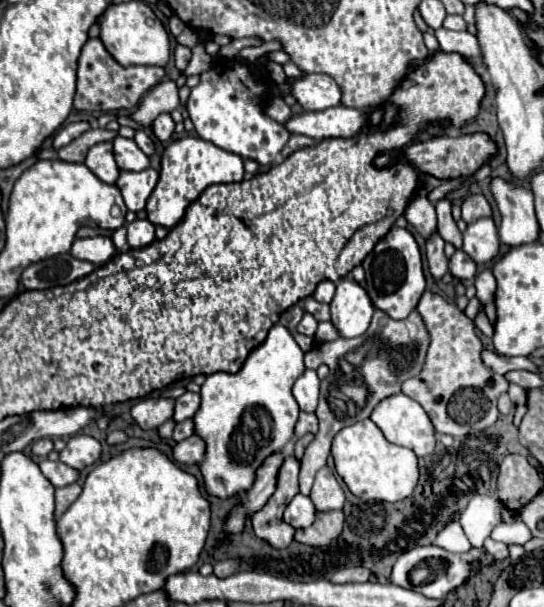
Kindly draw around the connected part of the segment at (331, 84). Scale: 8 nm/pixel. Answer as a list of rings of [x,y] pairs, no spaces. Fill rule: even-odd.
[[[305,75],[299,81],[289,81],[293,85],[293,97],[307,111],[323,111],[341,105],[341,87],[337,87],[337,81],[329,75]]]

